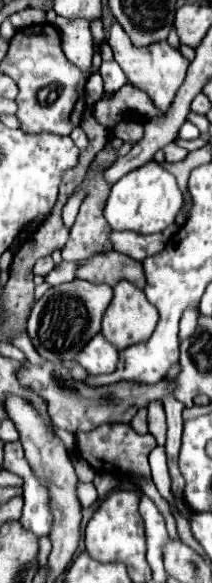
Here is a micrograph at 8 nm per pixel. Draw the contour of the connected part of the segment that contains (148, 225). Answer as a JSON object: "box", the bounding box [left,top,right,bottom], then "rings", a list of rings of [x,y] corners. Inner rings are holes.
{"box":[105,161,183,235],"rings":[[[149,161],[147,165],[133,169],[113,185],[105,205],[105,219],[113,231],[133,231],[139,235],[151,235],[175,223],[175,217],[181,207],[183,195],[177,187],[175,175],[169,173],[157,161]]]}

